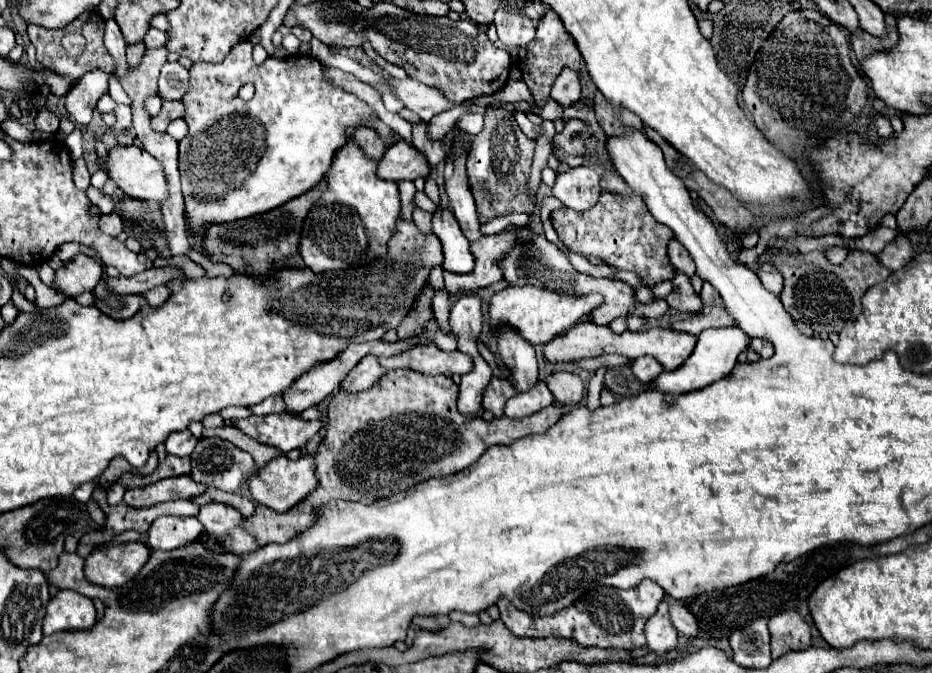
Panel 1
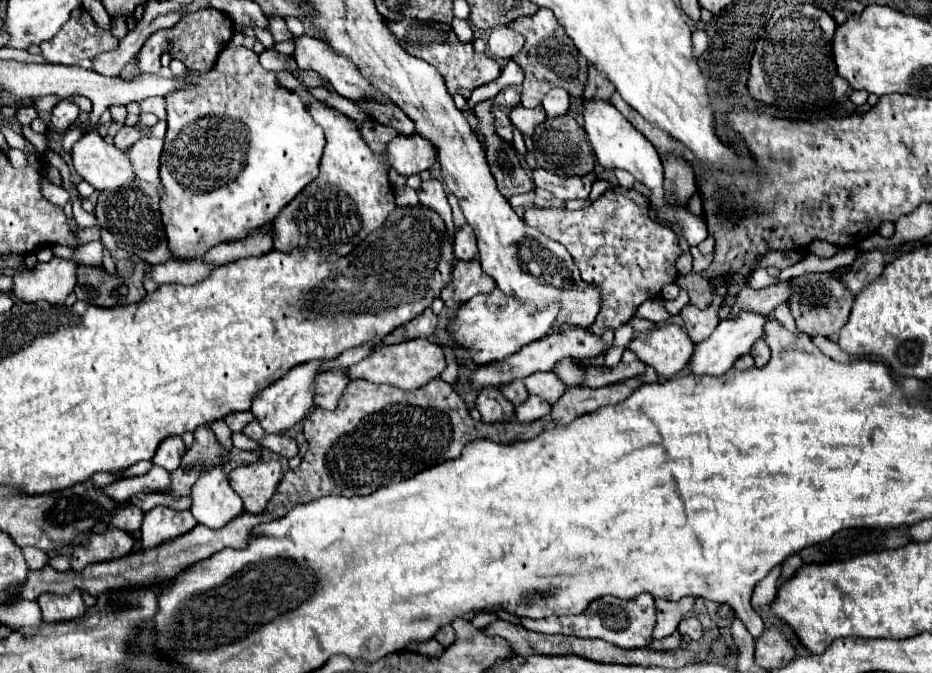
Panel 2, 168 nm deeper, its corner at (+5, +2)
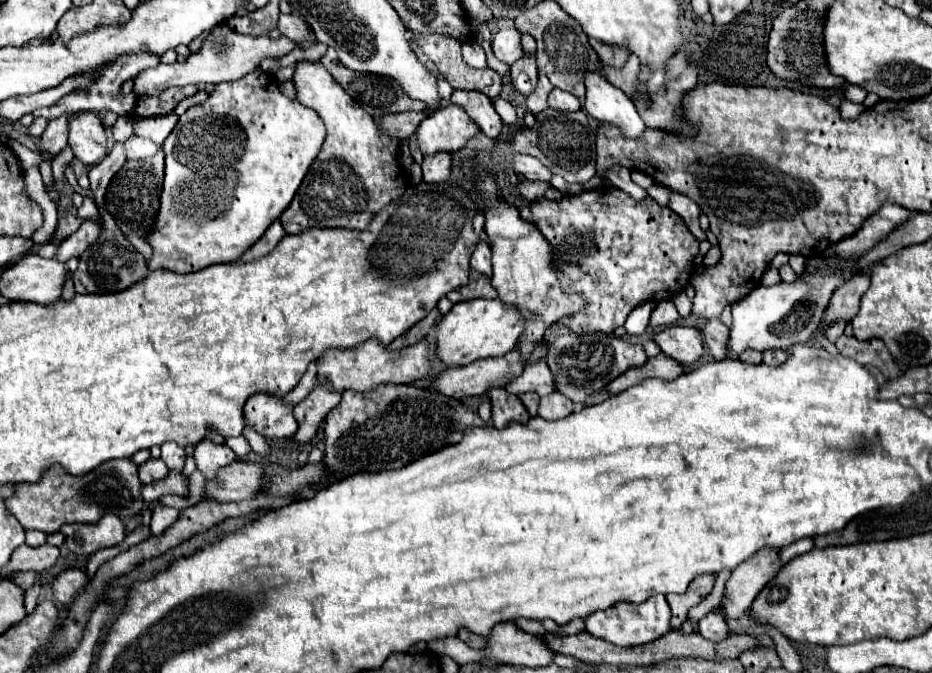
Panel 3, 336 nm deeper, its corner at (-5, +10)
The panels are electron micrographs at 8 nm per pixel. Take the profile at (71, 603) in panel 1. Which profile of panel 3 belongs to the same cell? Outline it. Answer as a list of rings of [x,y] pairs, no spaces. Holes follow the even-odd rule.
[[[78,568],[62,570],[52,582],[54,598],[60,604],[72,604],[76,600],[76,596],[80,594],[80,590],[86,586],[86,582],[88,582],[88,576],[82,570],[78,570]]]

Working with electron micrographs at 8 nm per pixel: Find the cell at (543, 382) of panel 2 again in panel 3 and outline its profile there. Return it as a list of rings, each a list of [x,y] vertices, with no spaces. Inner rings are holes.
[[[542,358],[538,362],[528,362],[524,366],[524,372],[506,384],[506,392],[516,394],[516,396],[524,394],[524,392],[536,392],[540,396],[548,396],[554,390],[556,388],[554,388],[552,372]]]

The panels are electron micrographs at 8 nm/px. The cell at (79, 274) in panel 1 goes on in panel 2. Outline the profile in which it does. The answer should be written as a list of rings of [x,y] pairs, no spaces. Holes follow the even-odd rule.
[[[54,256],[50,262],[38,262],[32,270],[16,272],[14,296],[24,302],[64,302],[76,286],[76,266],[72,260]]]

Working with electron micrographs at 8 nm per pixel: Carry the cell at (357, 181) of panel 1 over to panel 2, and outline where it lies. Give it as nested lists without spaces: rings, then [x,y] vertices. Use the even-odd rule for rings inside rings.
[[[320,102],[310,104],[308,110],[326,134],[320,174],[276,216],[272,224],[274,250],[288,254],[294,248],[310,246],[322,256],[346,256],[368,234],[378,230],[396,208],[394,192],[388,182],[388,166],[364,144],[356,124],[344,114]]]

